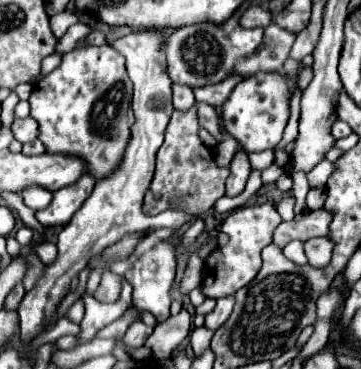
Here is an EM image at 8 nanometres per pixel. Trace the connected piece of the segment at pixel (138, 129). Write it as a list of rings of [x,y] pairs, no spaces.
[[[139,30],[129,36],[123,36],[111,46],[125,56],[127,60],[127,72],[133,82],[133,114],[135,124],[131,128],[129,144],[125,148],[125,156],[105,180],[99,180],[93,194],[83,202],[83,206],[75,212],[75,216],[69,220],[69,224],[61,230],[57,240],[57,258],[45,266],[43,276],[37,280],[37,284],[23,296],[17,314],[21,320],[21,344],[27,346],[35,338],[39,338],[51,324],[57,322],[57,310],[67,292],[71,290],[73,280],[79,276],[79,272],[87,266],[89,258],[103,252],[107,246],[115,244],[127,234],[143,232],[147,228],[173,228],[179,230],[183,224],[191,222],[191,214],[187,212],[175,212],[166,210],[159,216],[145,216],[141,212],[143,196],[151,184],[153,170],[155,170],[155,154],[159,146],[163,144],[163,134],[169,124],[169,116],[173,112],[171,104],[171,80],[167,76],[167,64],[165,56],[161,52],[163,36],[159,30]]]

